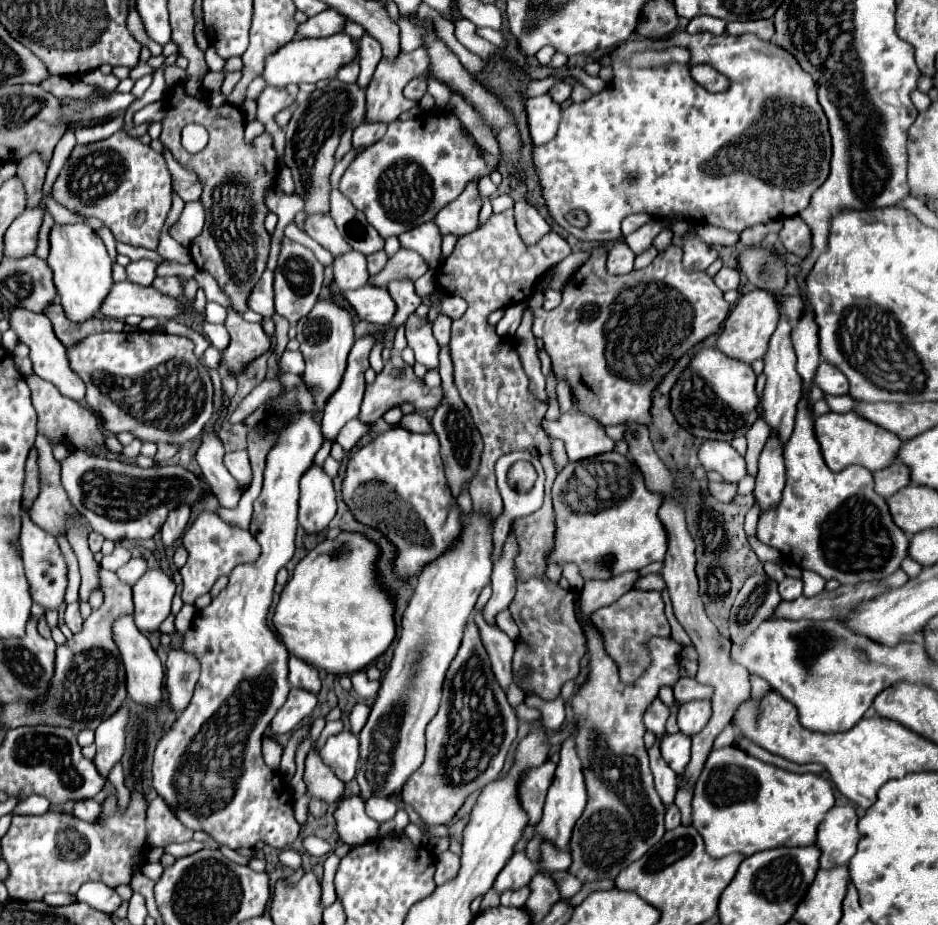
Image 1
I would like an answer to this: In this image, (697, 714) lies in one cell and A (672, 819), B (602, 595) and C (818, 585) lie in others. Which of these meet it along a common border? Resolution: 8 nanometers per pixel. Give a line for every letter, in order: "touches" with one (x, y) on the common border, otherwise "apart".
A: apart
B: apart
C: apart

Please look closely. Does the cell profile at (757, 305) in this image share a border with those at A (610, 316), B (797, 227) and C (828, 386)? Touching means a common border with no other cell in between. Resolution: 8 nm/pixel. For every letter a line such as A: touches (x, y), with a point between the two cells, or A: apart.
A: touches (725, 319)
B: apart
C: apart

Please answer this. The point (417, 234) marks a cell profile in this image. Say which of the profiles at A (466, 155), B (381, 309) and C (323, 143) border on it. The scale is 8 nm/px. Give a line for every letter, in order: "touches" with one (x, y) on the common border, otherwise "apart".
A: touches (414, 226)
B: apart
C: apart

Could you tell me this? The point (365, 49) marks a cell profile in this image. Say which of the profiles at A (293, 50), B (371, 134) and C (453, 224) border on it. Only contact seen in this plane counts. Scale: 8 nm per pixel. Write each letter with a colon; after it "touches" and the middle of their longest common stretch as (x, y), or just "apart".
A: touches (357, 51)
B: apart
C: apart

